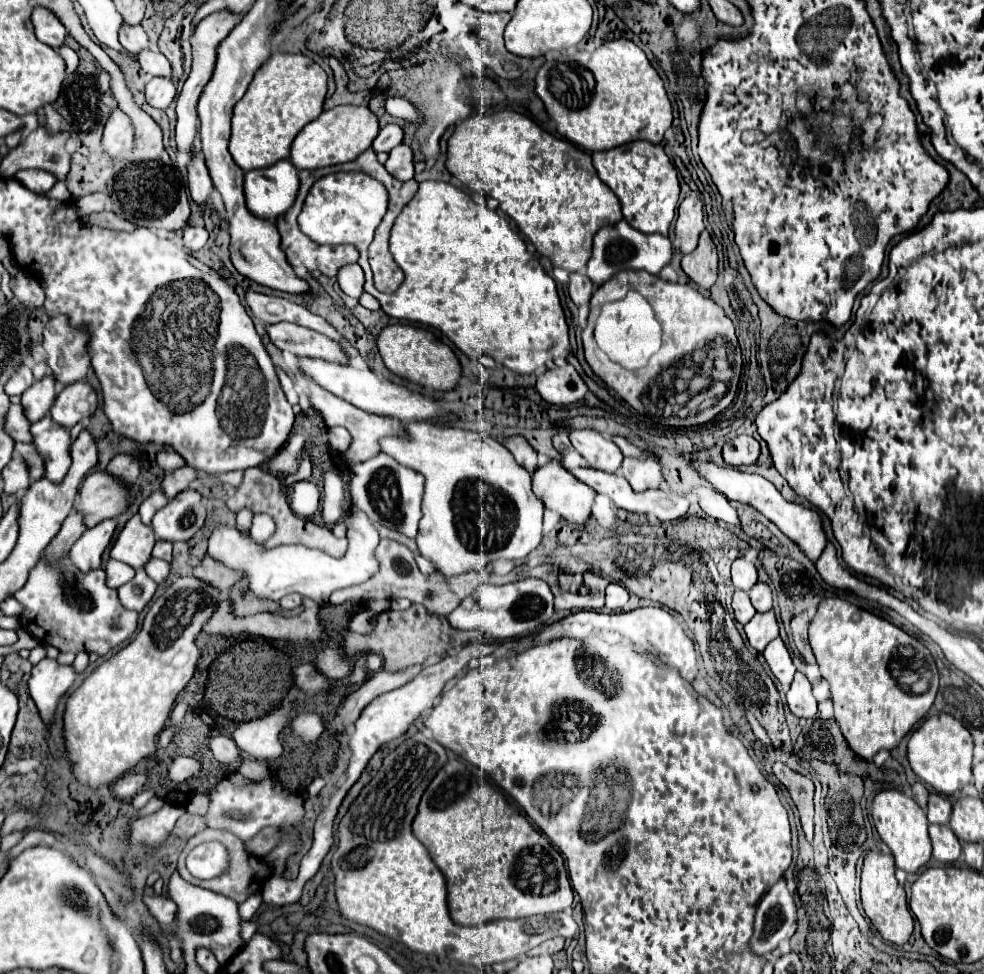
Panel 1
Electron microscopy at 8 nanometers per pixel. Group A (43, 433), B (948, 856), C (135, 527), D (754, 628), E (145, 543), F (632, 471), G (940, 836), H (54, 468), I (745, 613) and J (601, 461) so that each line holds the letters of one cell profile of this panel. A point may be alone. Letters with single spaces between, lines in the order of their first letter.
A H
B G
C E
D
F
I
J

